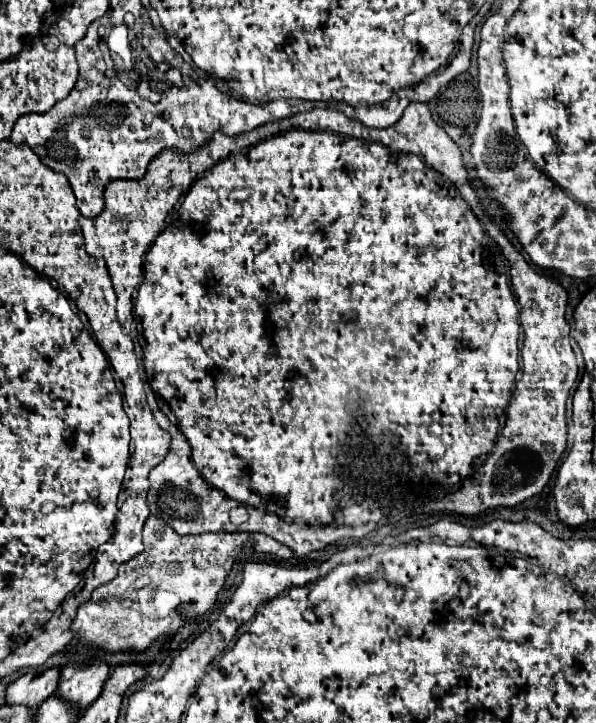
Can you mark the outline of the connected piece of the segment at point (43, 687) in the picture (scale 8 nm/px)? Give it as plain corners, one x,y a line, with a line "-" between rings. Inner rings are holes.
52,667
44,673
26,673
8,685
6,705
18,703
28,707
38,707
44,699
56,693
60,679
60,667

